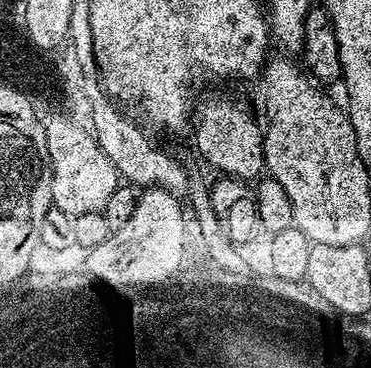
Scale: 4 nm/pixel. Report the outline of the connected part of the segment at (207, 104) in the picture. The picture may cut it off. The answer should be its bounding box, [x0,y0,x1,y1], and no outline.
[193,94,265,180]

